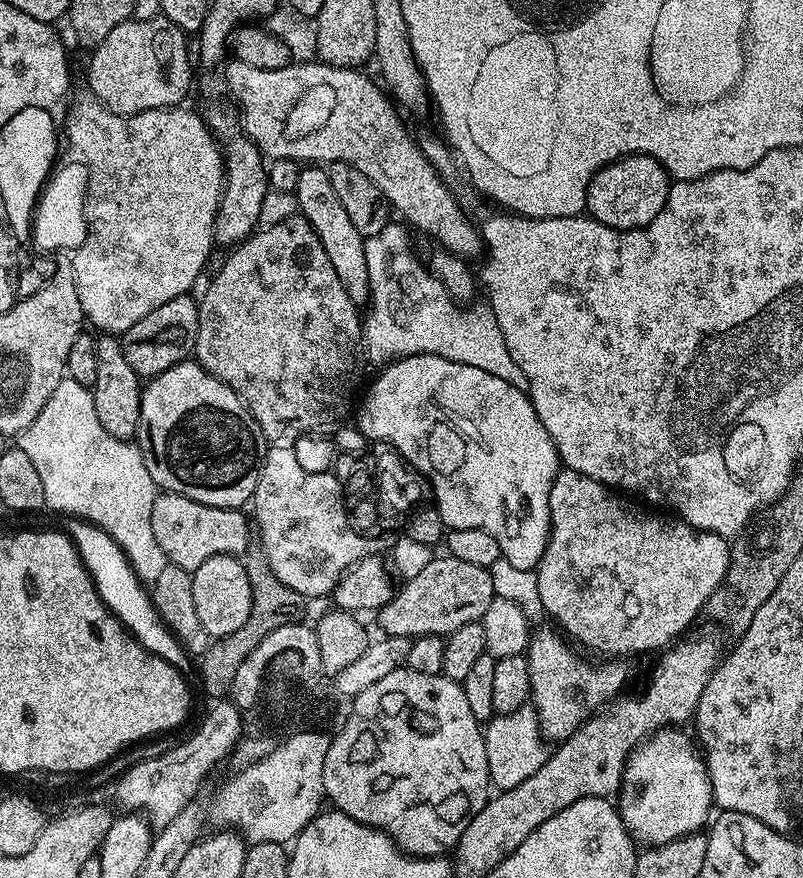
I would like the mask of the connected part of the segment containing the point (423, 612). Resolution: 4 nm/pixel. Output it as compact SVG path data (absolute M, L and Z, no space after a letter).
M447 554L437 555L418 574L403 581L404 589L397 591L386 606L378 613L381 633L384 636L451 636L458 626L470 622L480 622L495 598L494 582L491 571L471 562L462 562Z

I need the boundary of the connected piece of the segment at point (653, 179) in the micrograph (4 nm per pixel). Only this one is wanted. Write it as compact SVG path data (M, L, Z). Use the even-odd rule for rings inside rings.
M624 156L600 169L588 187L587 215L611 228L645 228L666 206L670 177L657 160L649 156Z

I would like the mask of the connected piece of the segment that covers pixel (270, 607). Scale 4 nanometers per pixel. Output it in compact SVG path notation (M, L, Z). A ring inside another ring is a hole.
M259 542L249 544L242 559L246 578L250 578L250 594L252 595L250 618L246 618L246 622L242 622L242 626L238 626L238 630L234 630L234 634L226 634L213 639L198 660L198 674L200 670L200 680L204 683L204 692L208 696L216 696L212 698L227 697L232 691L234 674L238 674L242 662L246 662L246 658L250 658L250 650L254 650L254 646L258 646L258 642L262 642L262 638L266 638L266 634L274 634L274 630L278 630L278 626L297 623L303 617L300 615L303 614L304 604L306 604L305 597L290 590L290 586L286 586L286 582L281 582L278 574L274 574L274 570L270 570L270 562L266 562L266 550Z

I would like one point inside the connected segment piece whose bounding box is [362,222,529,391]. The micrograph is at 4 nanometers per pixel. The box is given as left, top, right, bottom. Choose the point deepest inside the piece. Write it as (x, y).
(410, 312)

